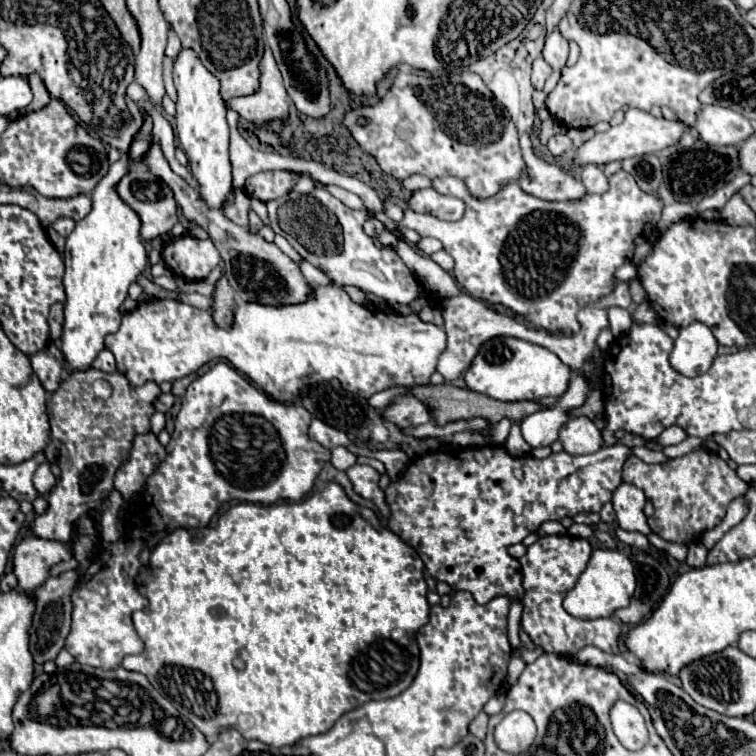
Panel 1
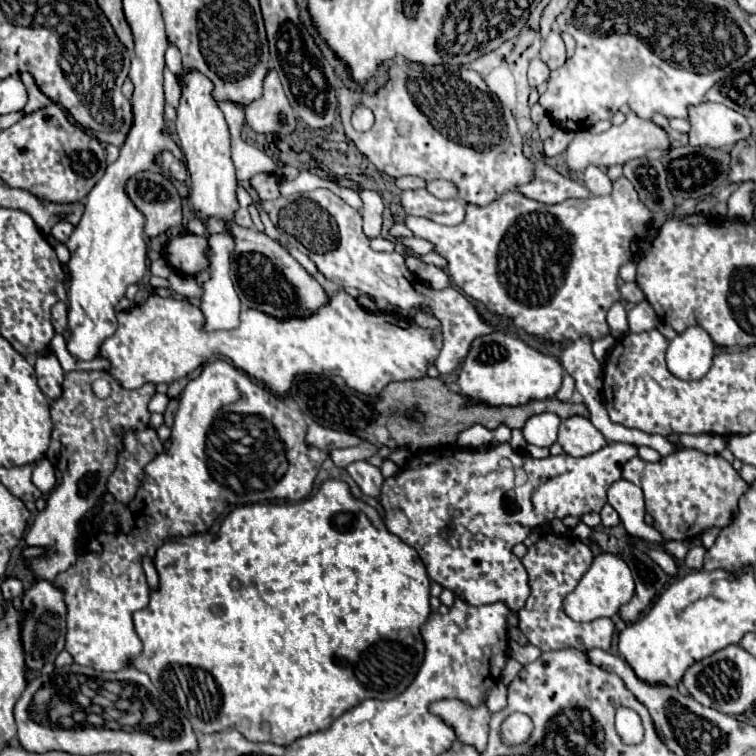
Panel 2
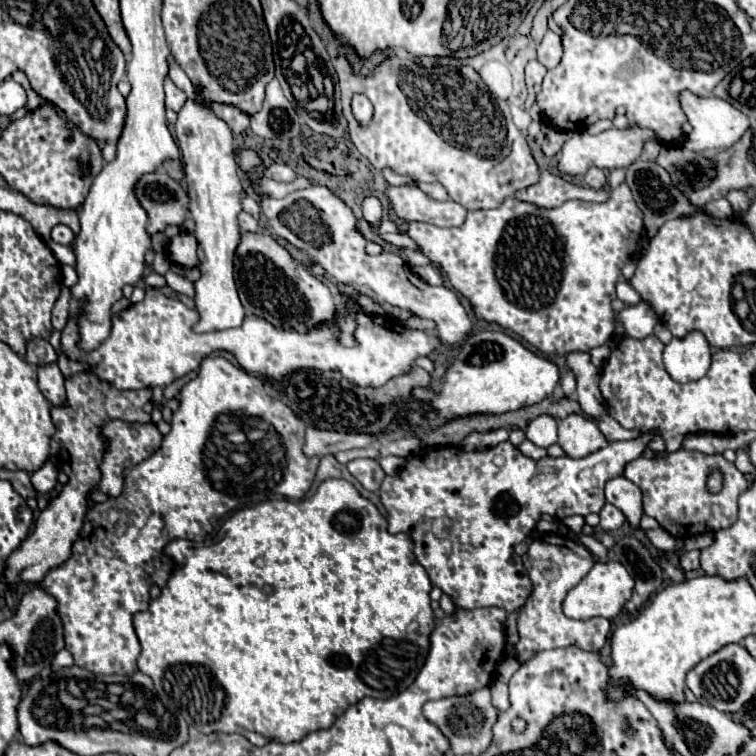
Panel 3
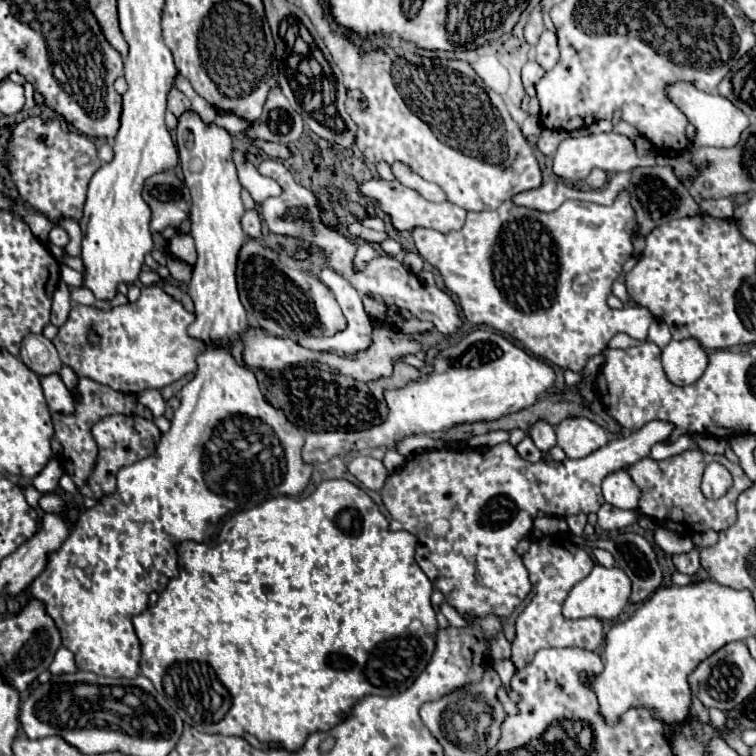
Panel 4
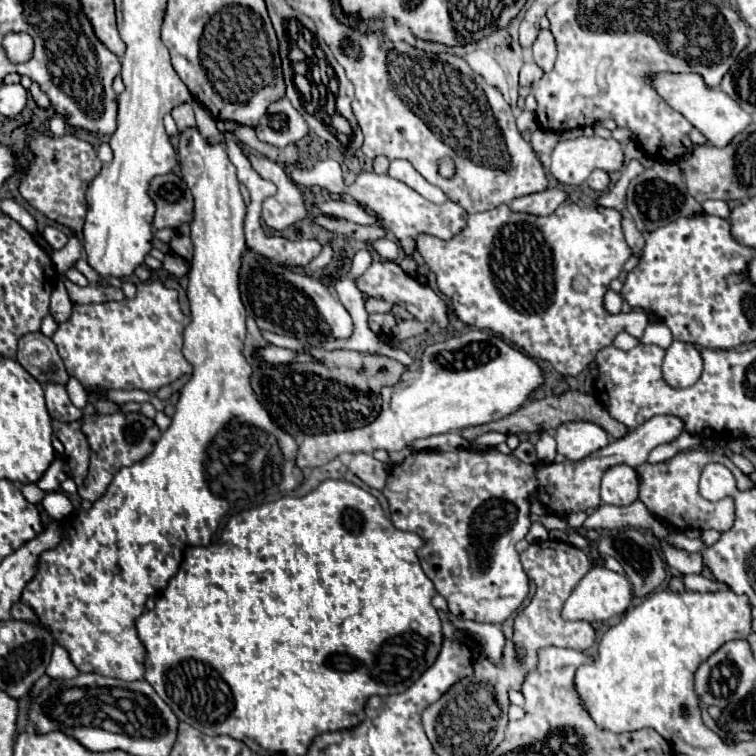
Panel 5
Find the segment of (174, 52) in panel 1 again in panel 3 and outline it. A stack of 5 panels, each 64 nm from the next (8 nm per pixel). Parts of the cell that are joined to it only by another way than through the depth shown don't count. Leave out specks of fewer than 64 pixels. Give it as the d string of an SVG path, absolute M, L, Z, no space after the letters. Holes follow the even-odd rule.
M170 56L170 80L180 88L180 90L184 90L186 92L186 96L190 98L190 100L198 100L198 96L196 96L196 92L194 92L194 86L192 86L192 82L190 82L190 78L184 74L184 70L176 64L176 60Z

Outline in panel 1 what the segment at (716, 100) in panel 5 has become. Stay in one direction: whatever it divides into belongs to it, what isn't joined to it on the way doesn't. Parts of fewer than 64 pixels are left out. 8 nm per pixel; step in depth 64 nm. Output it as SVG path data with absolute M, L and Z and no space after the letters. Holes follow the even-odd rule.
M718 104L702 106L696 112L694 130L698 140L718 146L738 146L754 132L744 116Z

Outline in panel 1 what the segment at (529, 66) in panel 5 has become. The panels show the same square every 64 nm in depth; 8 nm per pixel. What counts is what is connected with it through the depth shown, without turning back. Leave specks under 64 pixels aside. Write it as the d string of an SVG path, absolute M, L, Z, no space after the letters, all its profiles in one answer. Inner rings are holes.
M536 58L534 62L532 62L532 86L536 88L536 90L542 90L542 86L544 86L544 82L546 82L546 78L552 74L552 68L544 62L544 58Z

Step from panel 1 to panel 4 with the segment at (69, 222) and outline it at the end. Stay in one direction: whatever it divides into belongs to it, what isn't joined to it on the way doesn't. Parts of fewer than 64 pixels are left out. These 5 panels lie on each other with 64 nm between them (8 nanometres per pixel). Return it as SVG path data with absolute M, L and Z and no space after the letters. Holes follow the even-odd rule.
M54 226L50 230L50 234L48 234L48 240L50 240L50 244L54 244L58 248L64 248L68 244L68 234L66 234L66 230L62 226Z

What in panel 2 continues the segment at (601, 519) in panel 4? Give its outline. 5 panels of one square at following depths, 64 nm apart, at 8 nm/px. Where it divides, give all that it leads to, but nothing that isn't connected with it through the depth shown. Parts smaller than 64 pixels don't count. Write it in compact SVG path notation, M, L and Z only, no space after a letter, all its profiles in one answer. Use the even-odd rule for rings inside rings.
M604 506L600 512L600 518L602 518L602 526L606 526L606 528L614 528L620 524L620 516L612 506Z

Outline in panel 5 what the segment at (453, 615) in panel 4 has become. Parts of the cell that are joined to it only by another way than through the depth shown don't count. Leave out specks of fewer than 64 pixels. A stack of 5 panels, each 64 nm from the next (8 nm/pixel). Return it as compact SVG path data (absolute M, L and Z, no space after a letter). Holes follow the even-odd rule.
M448 614L448 616L450 616L450 620L452 620L452 624L454 624L456 628L464 628L464 630L470 630L470 632L474 632L474 634L480 636L482 648L484 648L486 656L488 656L492 662L498 662L498 660L502 658L502 648L504 648L506 638L504 638L504 634L502 634L502 630L500 630L498 624L478 624L478 622L458 620L458 618L454 618L452 614Z

